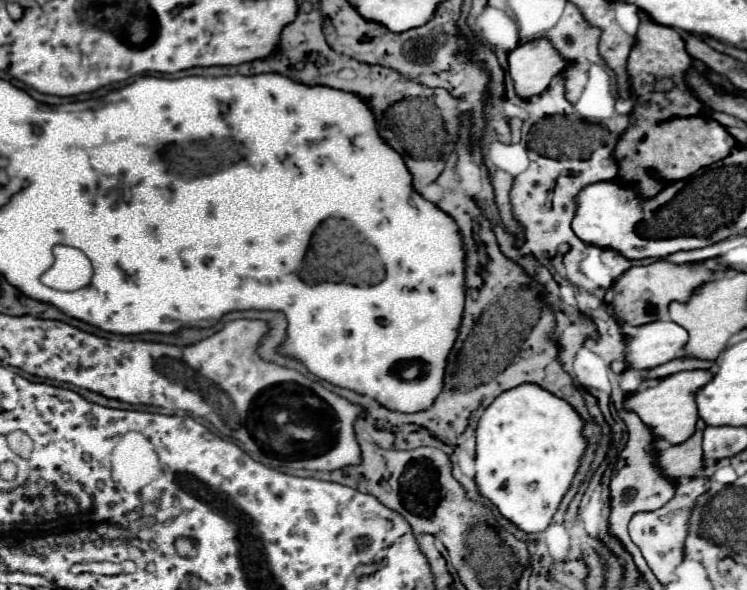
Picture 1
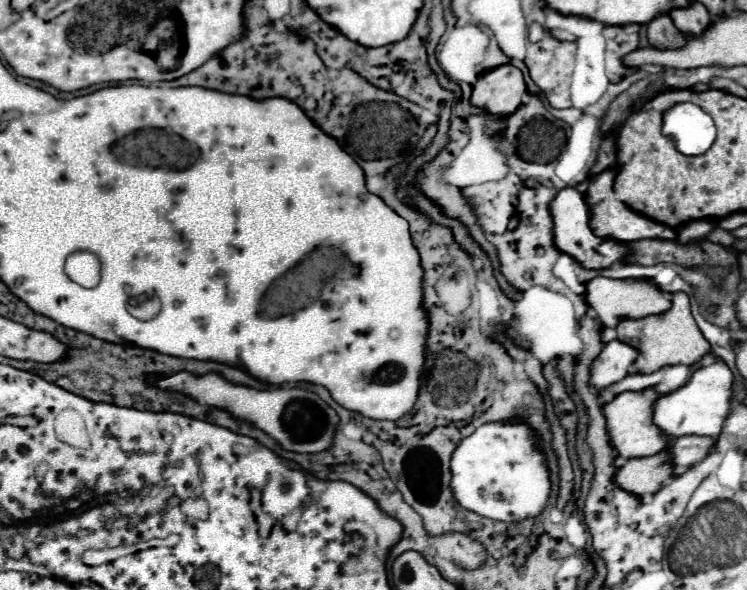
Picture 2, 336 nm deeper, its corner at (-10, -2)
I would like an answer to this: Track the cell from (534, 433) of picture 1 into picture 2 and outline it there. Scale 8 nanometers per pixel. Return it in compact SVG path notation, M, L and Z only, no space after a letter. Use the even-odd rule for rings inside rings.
M486 423L460 439L450 459L452 493L458 505L496 521L520 521L538 515L550 495L550 471L534 433L524 423Z

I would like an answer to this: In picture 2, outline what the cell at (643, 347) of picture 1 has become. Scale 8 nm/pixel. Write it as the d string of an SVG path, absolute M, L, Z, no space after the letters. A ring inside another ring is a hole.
M620 341L604 343L600 355L590 365L590 387L600 391L630 373L630 365L636 359L636 349Z

